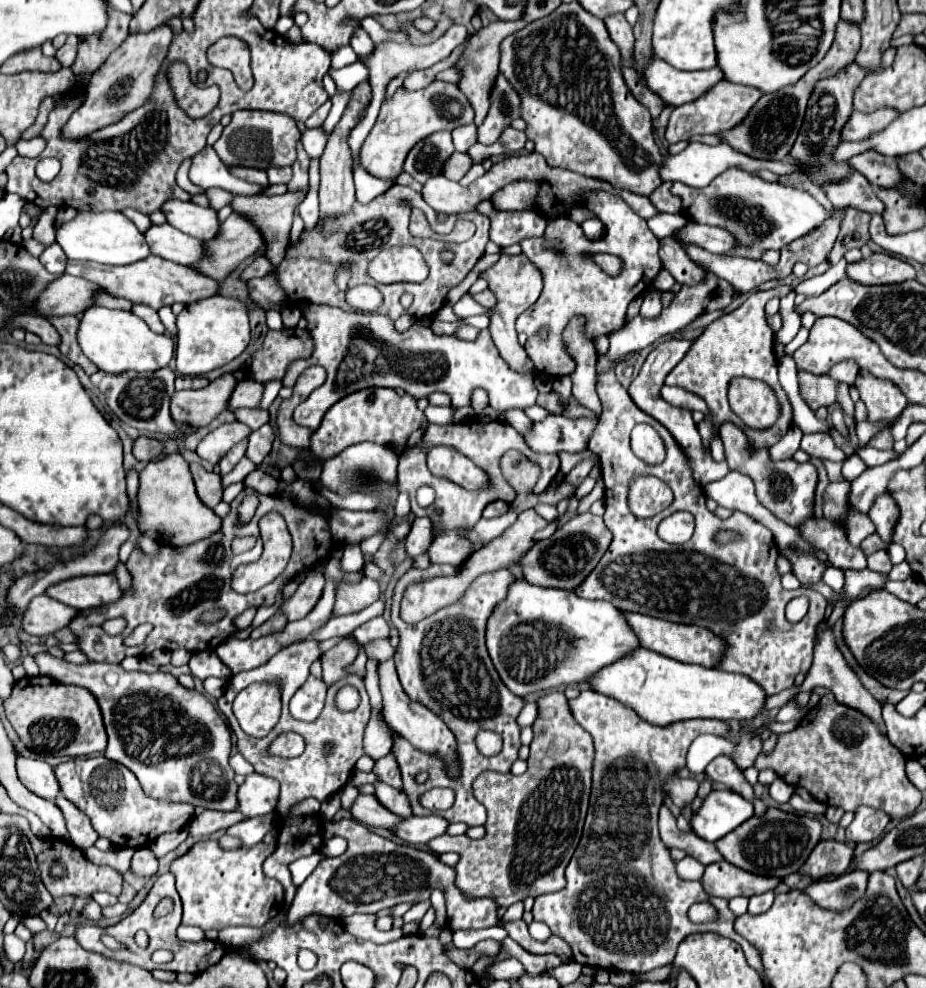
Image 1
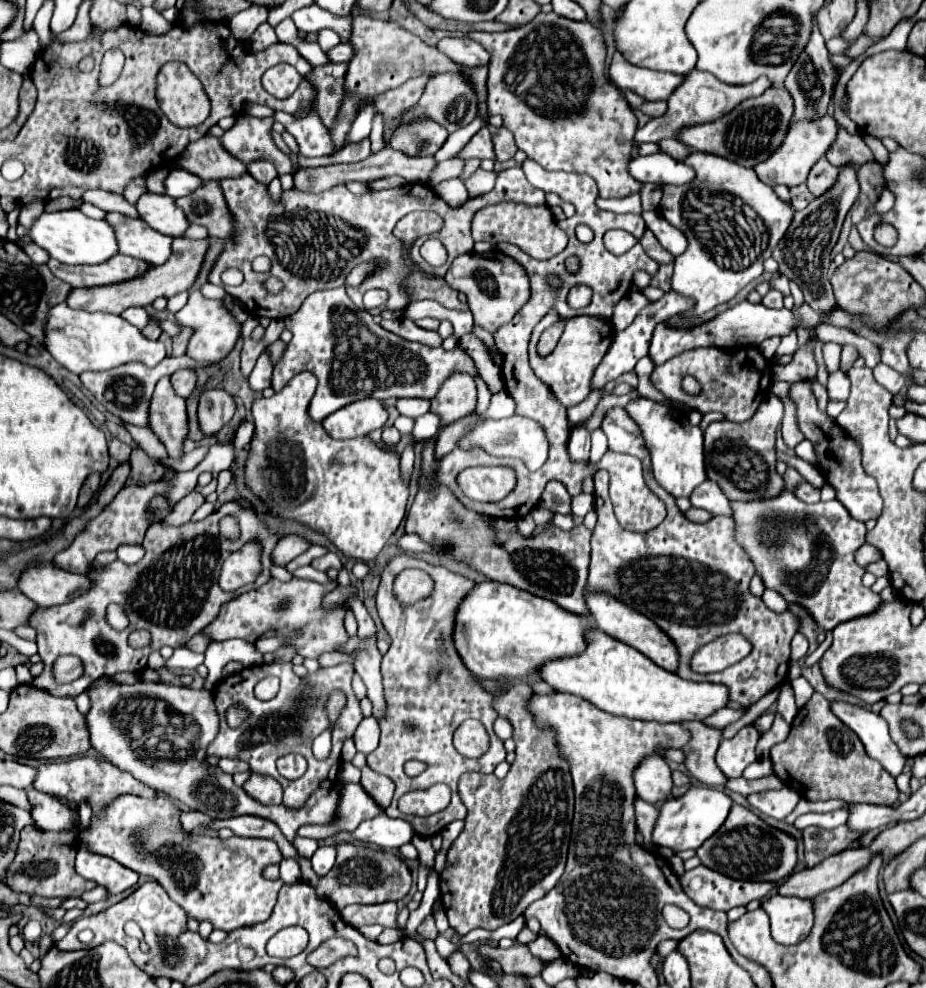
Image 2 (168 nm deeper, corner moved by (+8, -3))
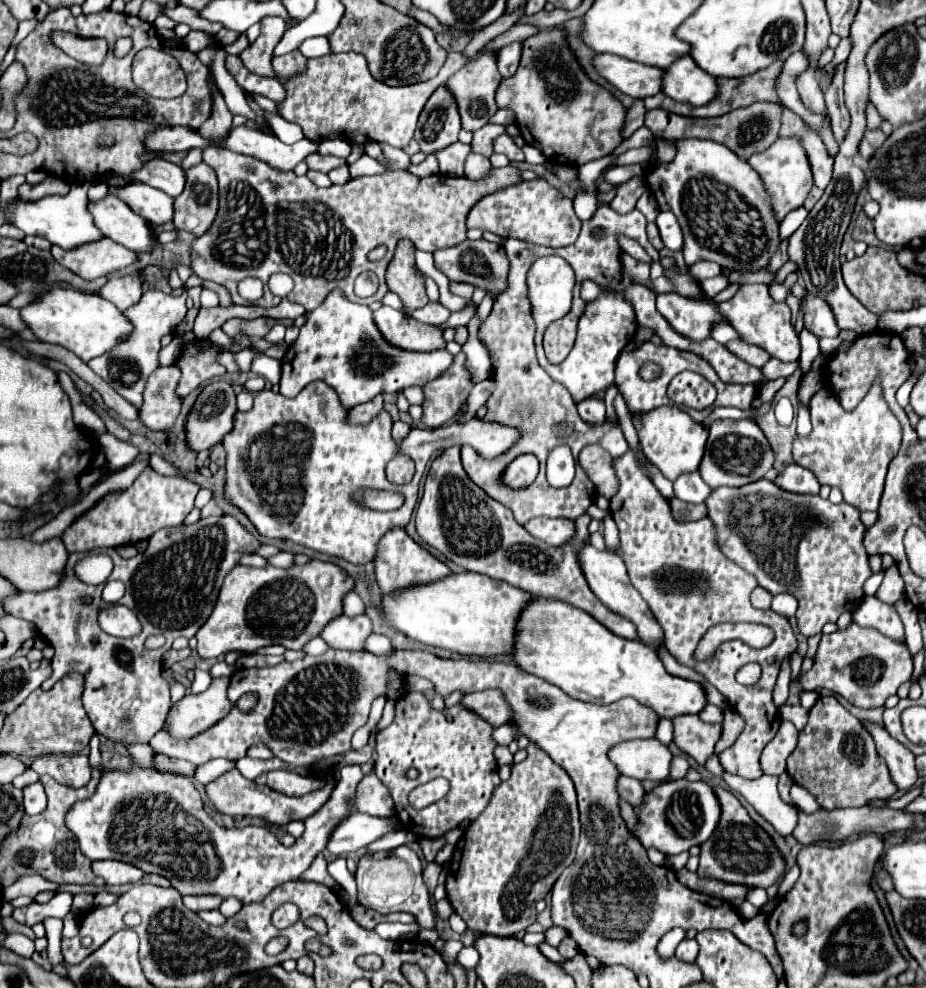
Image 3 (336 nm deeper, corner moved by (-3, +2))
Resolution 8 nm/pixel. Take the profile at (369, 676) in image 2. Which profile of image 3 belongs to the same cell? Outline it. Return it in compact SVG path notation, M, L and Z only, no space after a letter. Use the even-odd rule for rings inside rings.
M340 615L326 623L320 637L334 649L358 651L364 649L364 641L370 633L372 633L370 619L366 615L358 615L358 617Z

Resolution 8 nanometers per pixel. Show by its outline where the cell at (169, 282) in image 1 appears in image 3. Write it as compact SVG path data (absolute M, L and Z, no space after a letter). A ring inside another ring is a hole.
M110 239L90 241L86 245L78 245L68 251L58 245L52 245L50 253L60 265L68 267L70 271L78 273L88 281L102 275L110 275L112 271L124 269L138 261L136 253Z

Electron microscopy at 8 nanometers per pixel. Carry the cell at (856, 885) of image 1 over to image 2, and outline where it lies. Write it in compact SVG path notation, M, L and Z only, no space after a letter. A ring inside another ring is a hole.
M773 894L761 902L771 918L771 934L781 944L801 942L813 926L813 900Z

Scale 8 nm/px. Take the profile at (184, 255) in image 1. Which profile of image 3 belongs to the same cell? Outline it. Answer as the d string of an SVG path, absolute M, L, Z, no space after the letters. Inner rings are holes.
M106 195L100 201L90 201L88 211L94 219L94 225L104 237L128 247L136 253L148 253L152 249L154 237L148 221L142 221L124 201L118 201L114 195Z

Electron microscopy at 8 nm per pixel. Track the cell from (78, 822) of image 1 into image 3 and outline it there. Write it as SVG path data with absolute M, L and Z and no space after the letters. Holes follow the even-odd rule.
M42 783L26 785L22 791L24 791L26 815L38 815L42 813L42 809L46 809L46 793L42 789Z

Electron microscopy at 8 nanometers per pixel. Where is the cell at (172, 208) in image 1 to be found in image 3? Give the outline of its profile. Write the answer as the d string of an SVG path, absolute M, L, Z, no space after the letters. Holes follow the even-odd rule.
M128 183L122 187L114 187L110 193L114 193L118 199L122 199L134 213L144 217L152 225L164 225L166 221L172 221L174 215L174 199L166 197L166 193L142 185L142 183Z

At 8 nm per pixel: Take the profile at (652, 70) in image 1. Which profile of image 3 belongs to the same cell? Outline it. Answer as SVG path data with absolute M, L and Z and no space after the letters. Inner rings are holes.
M596 55L592 65L598 75L604 77L612 87L634 99L660 93L662 69L658 67L646 67L642 63L614 55Z

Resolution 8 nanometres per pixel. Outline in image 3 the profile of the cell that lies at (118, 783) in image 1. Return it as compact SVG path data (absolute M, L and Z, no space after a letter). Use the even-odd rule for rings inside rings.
M42 755L30 765L38 775L50 775L58 783L84 787L90 781L90 763L86 755Z

